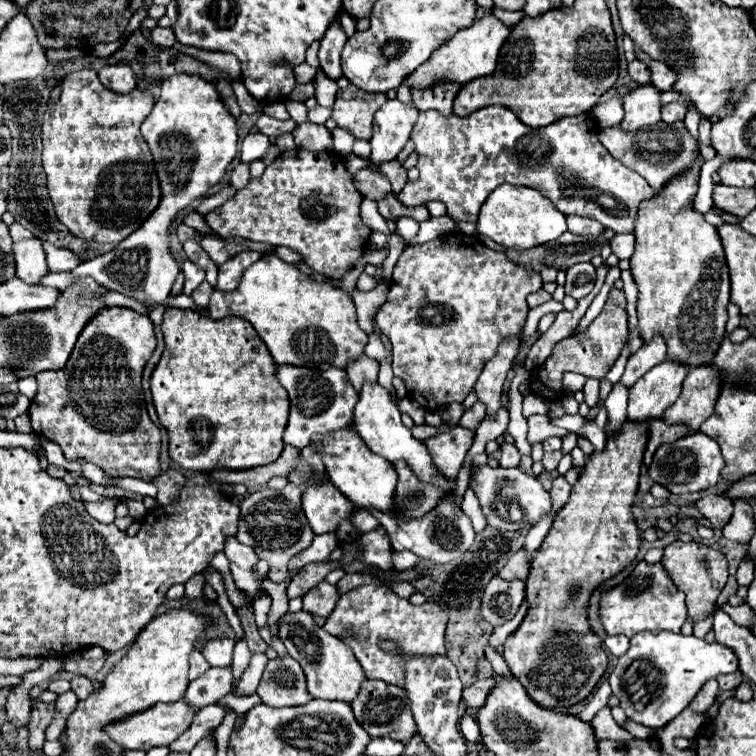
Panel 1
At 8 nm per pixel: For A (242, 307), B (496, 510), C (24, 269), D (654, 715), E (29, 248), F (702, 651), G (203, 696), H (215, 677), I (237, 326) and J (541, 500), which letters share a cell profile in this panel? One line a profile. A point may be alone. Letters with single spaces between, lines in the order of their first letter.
A
B J
C E
D F
G H
I

